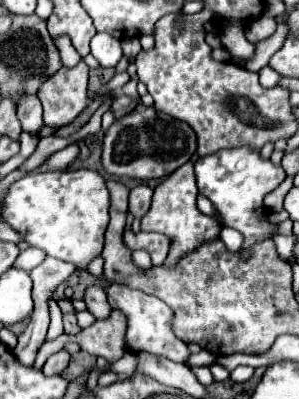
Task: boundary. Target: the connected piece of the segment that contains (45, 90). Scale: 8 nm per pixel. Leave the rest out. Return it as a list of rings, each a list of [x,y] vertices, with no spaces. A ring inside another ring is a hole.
[[[83,60],[67,68],[63,66],[51,80],[45,80],[37,92],[43,104],[43,122],[49,126],[71,124],[87,106],[87,72]]]

